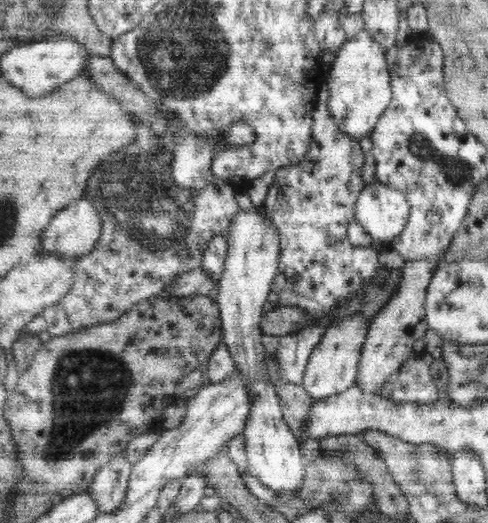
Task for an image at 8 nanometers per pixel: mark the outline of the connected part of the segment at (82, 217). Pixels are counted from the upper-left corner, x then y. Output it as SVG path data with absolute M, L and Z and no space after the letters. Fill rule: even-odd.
M83 195L81 199L69 203L65 209L58 211L50 219L47 227L40 235L42 246L37 254L50 253L50 255L54 255L55 257L81 258L95 247L95 244L99 241L101 232L102 223L98 211L95 209L93 202L86 195Z

